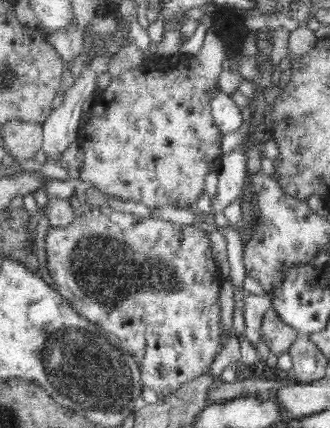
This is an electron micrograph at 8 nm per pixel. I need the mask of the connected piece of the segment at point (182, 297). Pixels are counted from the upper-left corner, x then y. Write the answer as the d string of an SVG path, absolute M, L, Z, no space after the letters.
M106 204L94 210L86 210L82 219L76 219L68 226L48 227L45 237L45 252L47 253L47 269L58 292L70 303L73 311L76 311L83 319L90 321L102 331L117 337L122 349L129 353L137 362L140 378L144 387L153 389L160 398L173 394L179 387L200 378L205 373L210 373L211 364L219 353L223 351L224 343L221 342L222 318L219 306L219 291L221 291L222 278L219 268L211 252L209 234L196 227L177 225L167 221L148 217L138 218L131 214L119 213Z

